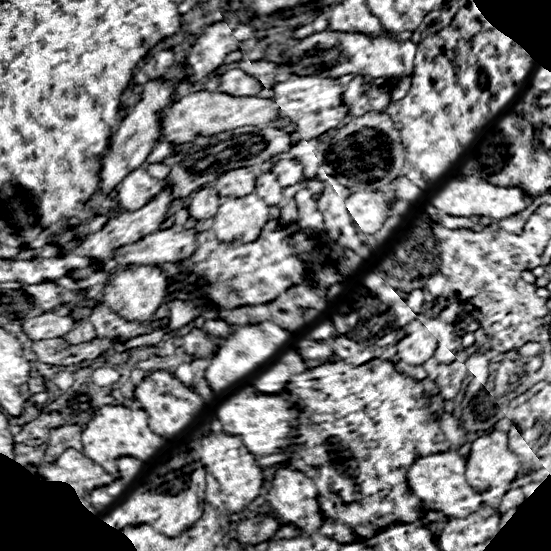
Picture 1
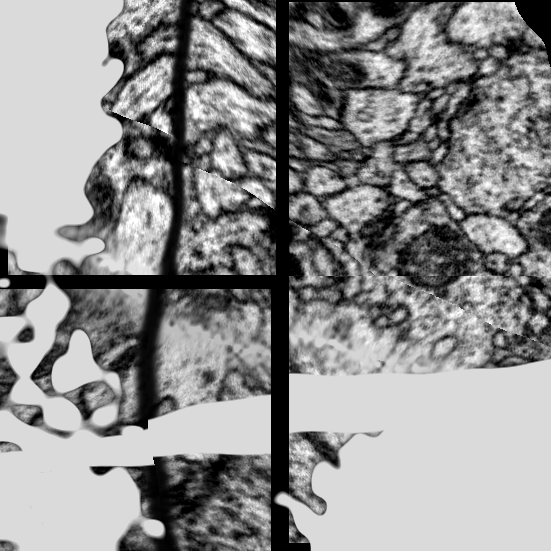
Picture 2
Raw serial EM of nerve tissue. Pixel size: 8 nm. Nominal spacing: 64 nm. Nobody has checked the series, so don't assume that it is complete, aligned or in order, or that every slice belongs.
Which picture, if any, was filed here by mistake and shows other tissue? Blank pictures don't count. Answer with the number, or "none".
none

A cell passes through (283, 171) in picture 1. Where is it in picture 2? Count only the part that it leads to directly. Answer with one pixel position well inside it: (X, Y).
(325, 182)

